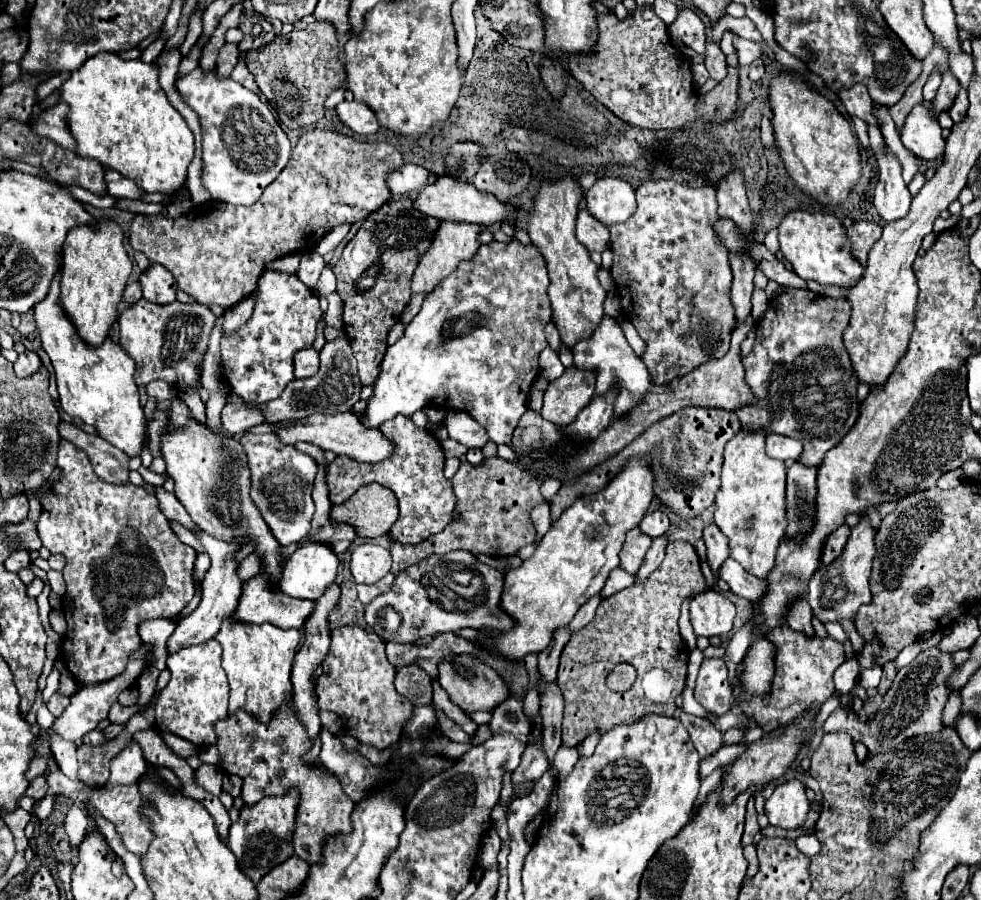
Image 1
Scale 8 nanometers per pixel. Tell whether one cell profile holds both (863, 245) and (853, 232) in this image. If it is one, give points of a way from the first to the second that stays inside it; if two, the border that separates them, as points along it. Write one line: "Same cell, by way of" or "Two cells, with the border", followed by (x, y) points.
Same cell, by way of (857, 239)

